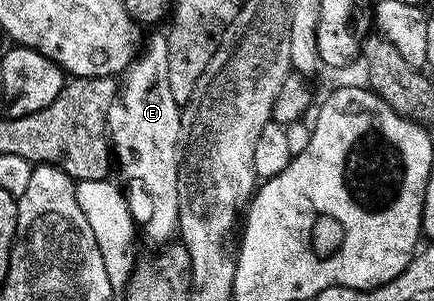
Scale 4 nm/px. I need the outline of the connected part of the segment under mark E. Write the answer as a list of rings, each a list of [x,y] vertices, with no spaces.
[[[151,35],[149,50],[144,50],[126,67],[120,79],[119,100],[107,112],[106,128],[111,158],[116,169],[117,166],[121,169],[120,181],[134,227],[151,245],[164,247],[179,234],[181,106],[171,96],[171,84],[167,80],[166,35]]]

